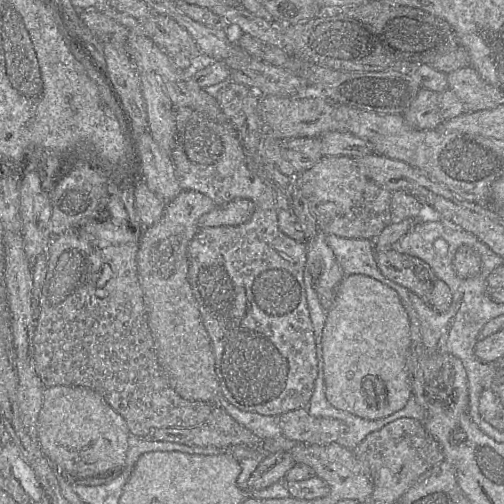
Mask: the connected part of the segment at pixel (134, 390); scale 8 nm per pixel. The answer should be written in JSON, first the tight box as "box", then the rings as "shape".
{"box":[33,223,263,448],"shape":[[[50,223],[50,243],[49,243],[49,252],[48,252],[48,265],[47,265],[47,272],[45,275],[45,279],[42,285],[41,289],[41,294],[40,294],[40,300],[39,300],[39,317],[37,319],[37,326],[34,331],[33,335],[33,359],[34,359],[34,365],[35,365],[35,372],[40,378],[42,385],[44,388],[52,387],[52,386],[58,386],[58,385],[64,385],[64,386],[84,386],[89,389],[94,390],[95,392],[99,393],[105,401],[117,412],[119,413],[124,420],[126,421],[126,424],[128,426],[130,435],[135,435],[141,438],[145,438],[148,440],[153,440],[153,441],[166,441],[166,442],[173,442],[173,443],[178,443],[178,444],[183,444],[186,446],[190,447],[216,447],[216,448],[225,448],[225,447],[230,447],[230,446],[244,446],[248,448],[259,448],[263,442],[260,438],[258,438],[255,434],[253,434],[250,430],[246,429],[245,427],[241,426],[237,422],[235,422],[220,406],[218,405],[213,405],[210,402],[202,402],[202,401],[192,401],[192,400],[187,400],[182,398],[180,395],[178,395],[172,387],[169,385],[167,380],[162,374],[162,371],[160,369],[158,360],[157,360],[157,355],[155,351],[155,345],[154,345],[154,340],[153,336],[151,334],[151,331],[148,326],[148,321],[147,321],[147,312],[146,312],[146,307],[145,303],[143,300],[143,292],[142,288],[139,282],[138,278],[138,272],[137,272],[137,263],[136,263],[136,256],[138,252],[138,244],[113,244],[108,241],[107,238],[102,238],[101,232],[96,232],[95,231],[95,226],[96,224],[85,224],[84,226],[81,227],[75,227],[72,229],[68,229],[59,236],[53,236],[51,235],[51,223]]]}

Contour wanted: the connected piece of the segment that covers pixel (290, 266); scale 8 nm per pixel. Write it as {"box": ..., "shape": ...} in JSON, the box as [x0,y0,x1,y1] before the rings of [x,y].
{"box":[170,108,317,417],"shape":[[[188,108],[174,110],[174,115],[177,132],[170,159],[180,188],[207,196],[215,207],[237,199],[248,199],[255,205],[252,218],[242,225],[198,230],[187,250],[188,281],[211,341],[219,396],[242,411],[264,416],[279,417],[289,411],[307,409],[317,377],[317,358],[303,279],[306,244],[281,232],[275,193],[250,170],[234,127]]]}

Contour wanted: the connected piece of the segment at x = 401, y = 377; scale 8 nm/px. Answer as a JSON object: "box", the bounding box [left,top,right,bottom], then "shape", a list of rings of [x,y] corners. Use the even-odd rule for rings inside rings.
{"box":[322,275,412,420],"shape":[[[366,275],[344,277],[327,312],[322,333],[325,394],[335,408],[368,420],[385,418],[402,409],[412,395],[407,370],[410,349],[408,315],[395,290]]]}

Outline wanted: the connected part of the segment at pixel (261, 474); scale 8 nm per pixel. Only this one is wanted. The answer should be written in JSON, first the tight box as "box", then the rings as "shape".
{"box":[246,453,296,493],"shape":[[[276,453],[264,458],[247,481],[246,493],[265,489],[281,482],[288,471],[296,464],[289,453]]]}

